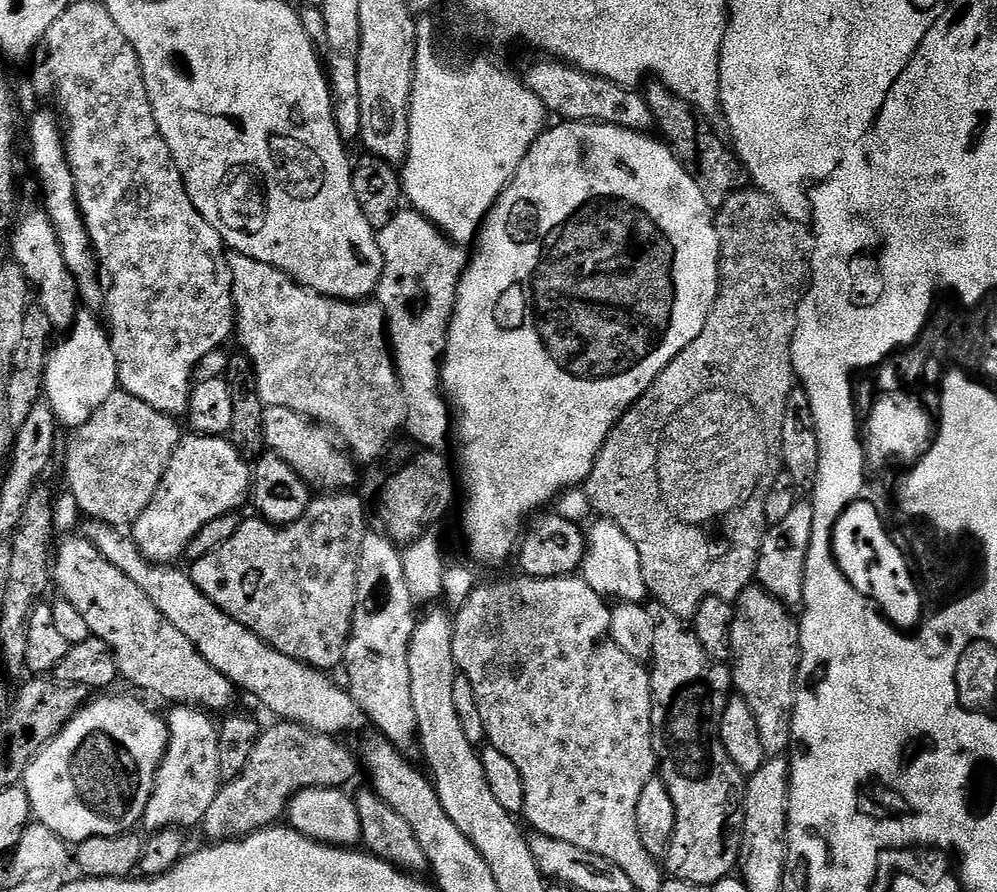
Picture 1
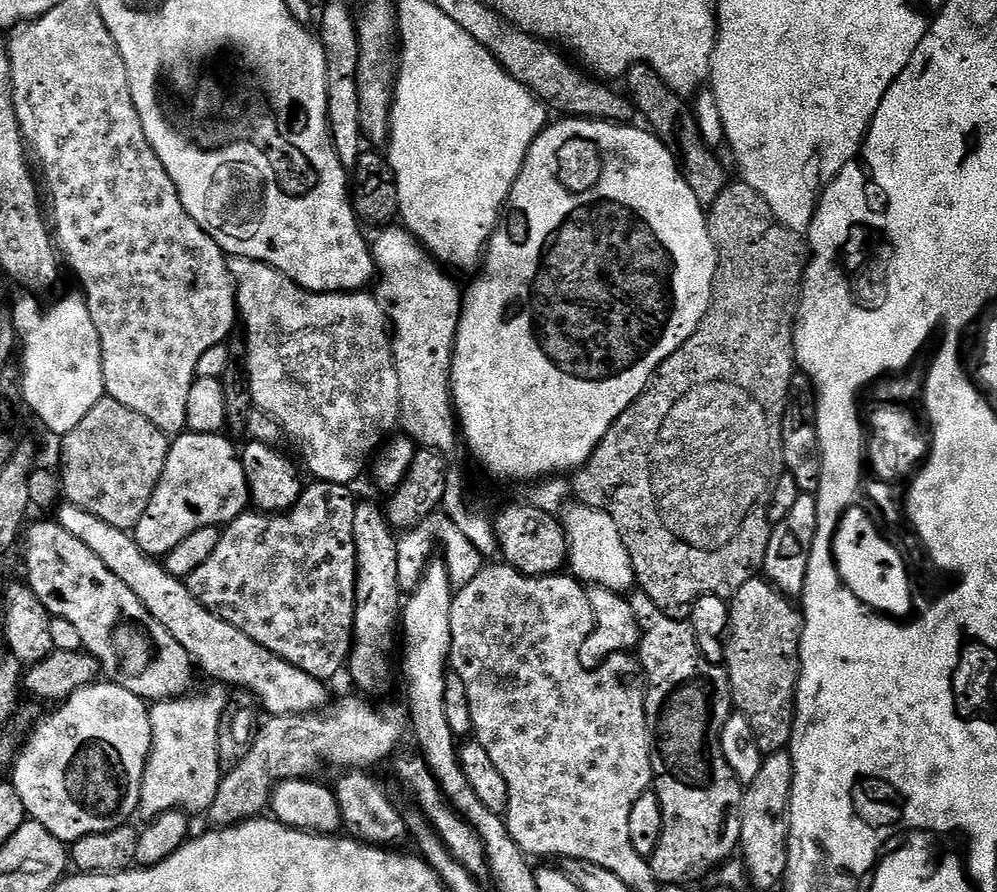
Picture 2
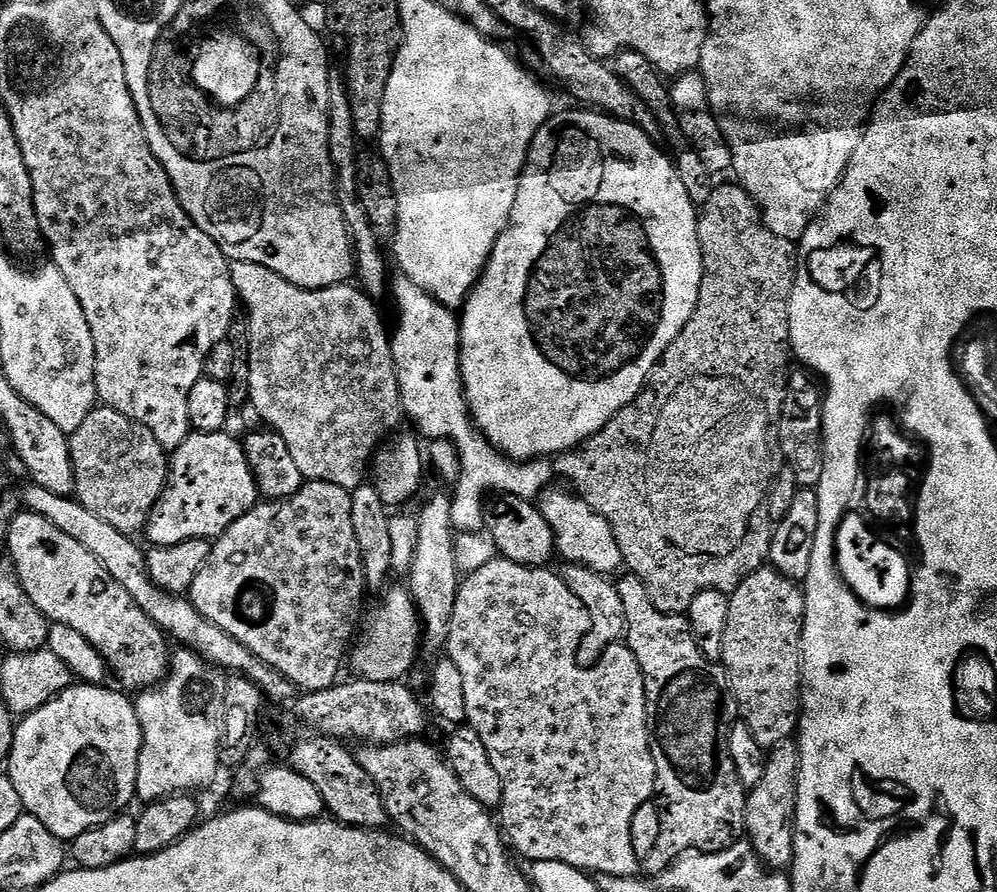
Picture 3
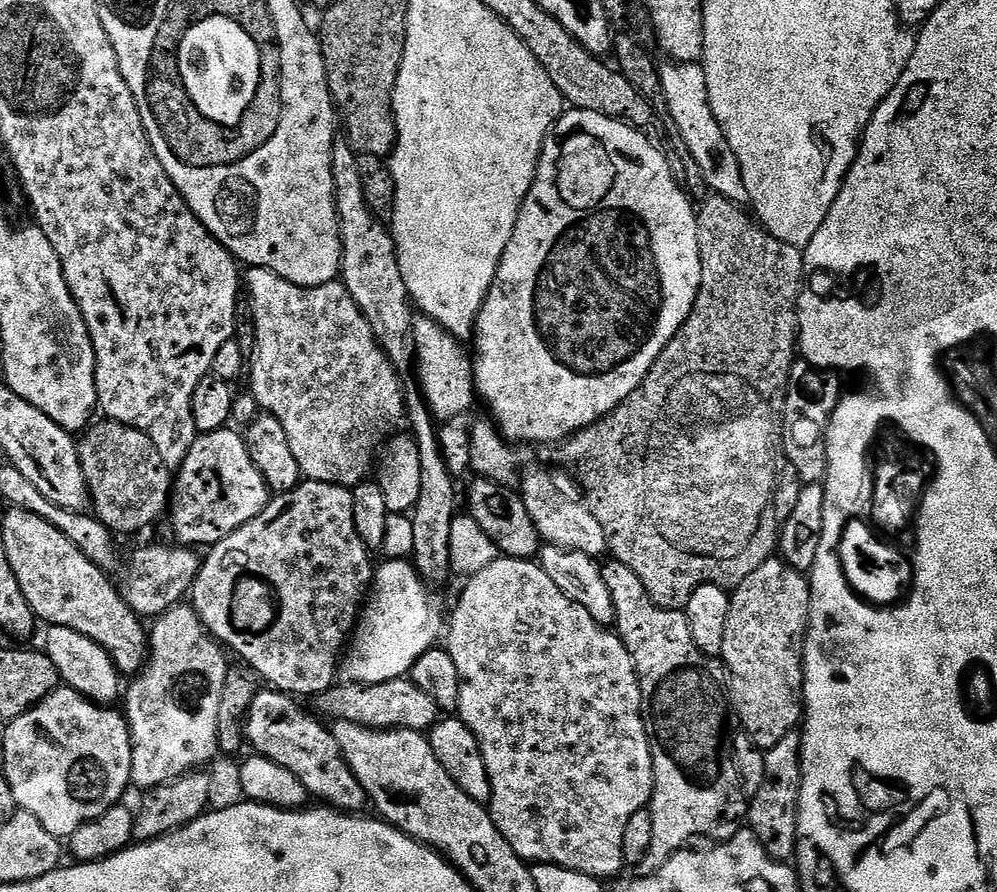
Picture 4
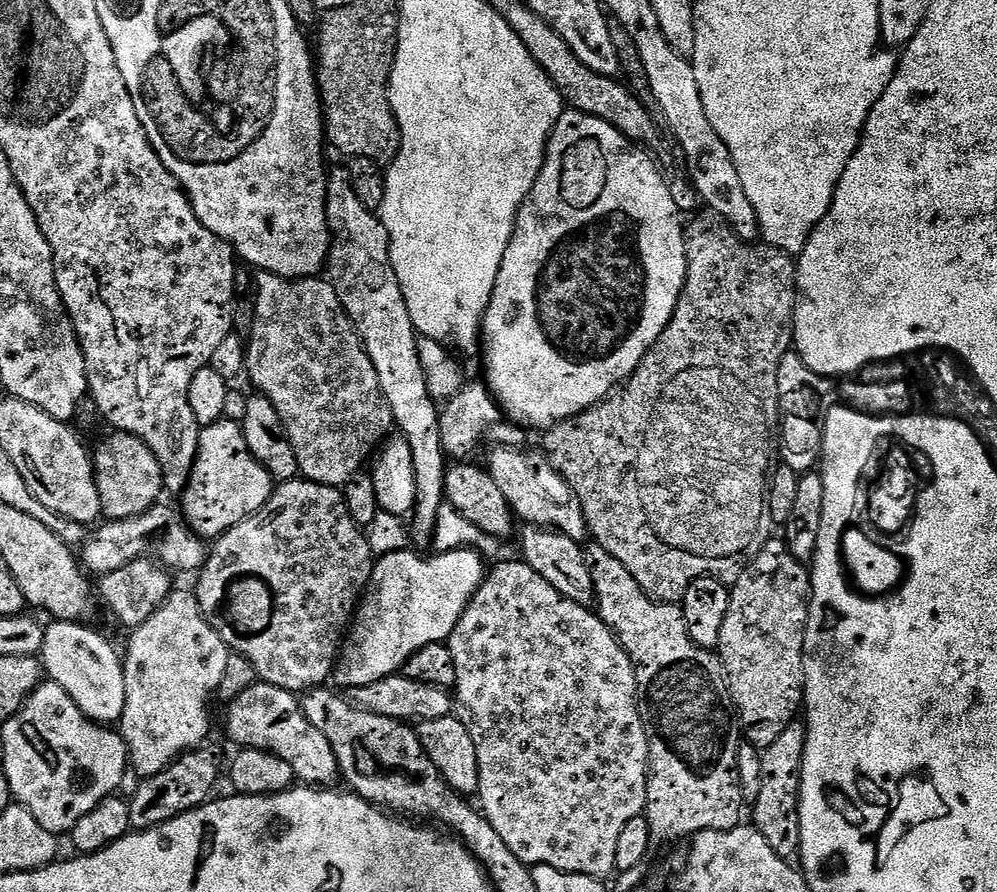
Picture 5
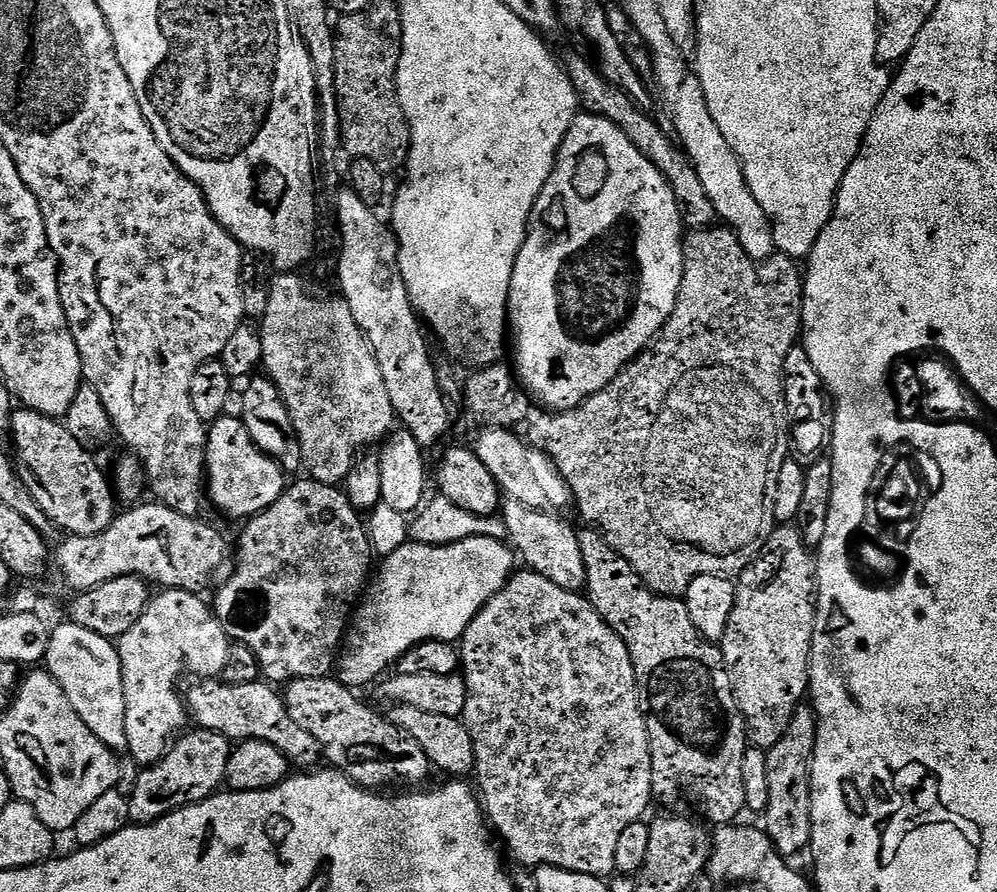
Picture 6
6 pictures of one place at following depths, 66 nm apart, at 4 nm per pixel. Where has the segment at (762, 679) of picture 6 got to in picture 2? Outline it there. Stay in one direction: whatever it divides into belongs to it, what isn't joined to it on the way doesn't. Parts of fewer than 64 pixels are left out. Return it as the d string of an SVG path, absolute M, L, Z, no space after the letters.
M753 578L730 599L729 620L724 640L724 664L732 687L735 711L750 722L758 746L764 753L785 751L792 743L792 720L796 716L796 683L800 680L800 636L804 633L801 609L763 578Z

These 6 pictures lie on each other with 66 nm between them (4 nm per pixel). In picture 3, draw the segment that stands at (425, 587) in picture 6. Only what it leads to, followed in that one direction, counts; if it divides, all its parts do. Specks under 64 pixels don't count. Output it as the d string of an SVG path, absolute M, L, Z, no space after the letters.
M407 587L392 588L384 596L384 601L363 617L362 627L354 640L350 652L350 668L361 680L370 682L397 682L405 679L404 675L412 668L416 660L416 651L422 648L422 625L412 601L412 593Z

